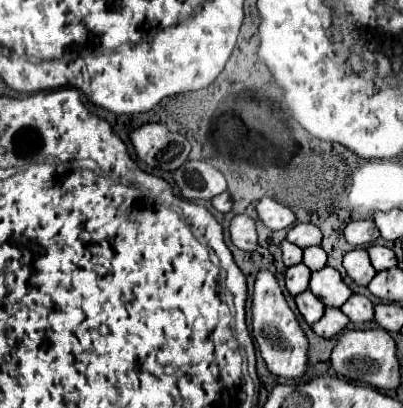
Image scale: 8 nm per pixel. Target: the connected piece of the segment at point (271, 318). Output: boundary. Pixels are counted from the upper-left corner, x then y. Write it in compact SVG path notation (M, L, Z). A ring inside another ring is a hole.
M259 271L255 279L255 291L253 291L253 337L259 345L261 357L267 363L267 369L273 375L285 377L285 379L301 379L307 373L307 363L309 363L309 341L287 305L281 287L275 279L273 273L269 271Z

